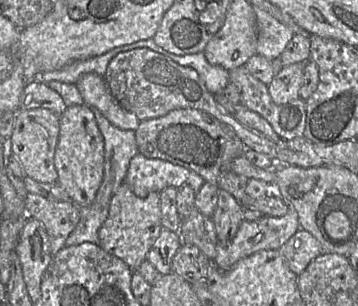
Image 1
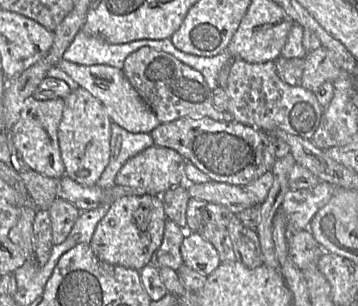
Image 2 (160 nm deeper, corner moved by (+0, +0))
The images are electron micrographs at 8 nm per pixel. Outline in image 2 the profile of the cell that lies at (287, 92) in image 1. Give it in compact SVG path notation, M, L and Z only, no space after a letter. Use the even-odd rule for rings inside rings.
M321 46L308 53L304 62L300 86L314 93L323 83L336 80L342 72L342 69L333 62L328 51Z

